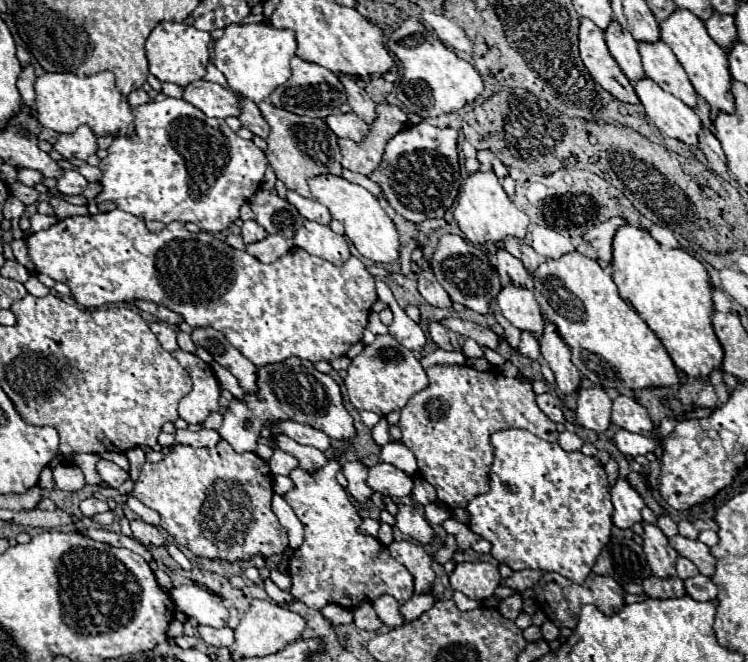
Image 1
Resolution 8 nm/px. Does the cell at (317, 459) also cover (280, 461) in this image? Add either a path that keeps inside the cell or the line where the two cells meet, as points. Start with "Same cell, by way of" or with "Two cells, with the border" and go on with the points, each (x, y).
Two cells, with the border (276, 447), (281, 448), (283, 452), (288, 452), (291, 456), (293, 456), (293, 458), (296, 458), (298, 460), (298, 467)

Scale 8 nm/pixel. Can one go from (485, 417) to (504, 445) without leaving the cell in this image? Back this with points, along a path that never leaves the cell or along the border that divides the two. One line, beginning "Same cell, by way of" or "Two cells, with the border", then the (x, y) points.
Two cells, with the border (490, 482), (491, 464), (494, 460), (491, 436), (495, 432), (513, 428), (523, 429), (544, 440)

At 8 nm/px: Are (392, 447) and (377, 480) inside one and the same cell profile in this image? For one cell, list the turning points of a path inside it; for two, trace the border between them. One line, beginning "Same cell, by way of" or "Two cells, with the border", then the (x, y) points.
Two cells, with the border (380, 461), (386, 462), (387, 464), (392, 464), (393, 466), (395, 466), (395, 468), (401, 470), (401, 472), (405, 472), (407, 476), (413, 478)

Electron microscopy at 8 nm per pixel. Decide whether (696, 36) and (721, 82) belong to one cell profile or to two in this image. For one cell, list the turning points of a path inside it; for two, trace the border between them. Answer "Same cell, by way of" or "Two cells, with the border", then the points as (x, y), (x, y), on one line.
Same cell, by way of (707, 59)

